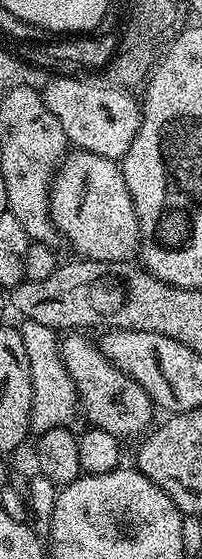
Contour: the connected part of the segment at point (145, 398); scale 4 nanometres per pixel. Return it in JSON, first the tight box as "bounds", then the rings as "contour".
{"bounds":[60,332,156,440],"contour":[[[70,332],[61,339],[60,349],[64,366],[78,389],[78,405],[81,413],[95,430],[112,432],[119,440],[137,439],[151,429],[155,421],[156,407],[154,401],[120,368],[113,366],[102,352],[101,345],[89,342],[82,332]]]}

